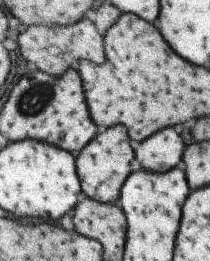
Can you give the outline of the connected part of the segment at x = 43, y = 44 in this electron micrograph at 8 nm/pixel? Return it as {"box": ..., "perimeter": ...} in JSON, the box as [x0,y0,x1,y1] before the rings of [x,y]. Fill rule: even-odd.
{"box":[17,18,106,77],"perimeter":[[[88,18],[66,26],[30,26],[18,35],[17,41],[20,54],[26,60],[34,62],[38,69],[53,77],[62,76],[66,70],[76,68],[79,61],[92,60],[96,64],[102,64],[106,60],[103,36]]]}

